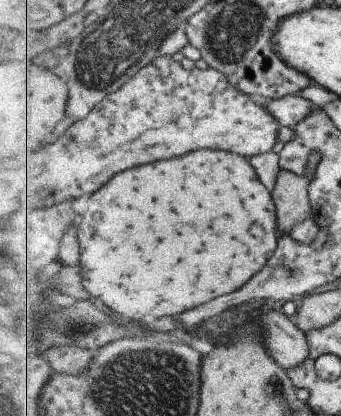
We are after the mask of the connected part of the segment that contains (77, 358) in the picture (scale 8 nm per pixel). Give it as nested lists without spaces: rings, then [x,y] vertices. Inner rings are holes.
[[[66,343],[51,345],[42,349],[47,353],[52,372],[60,369],[65,374],[78,375],[88,370],[93,355],[90,350]]]

